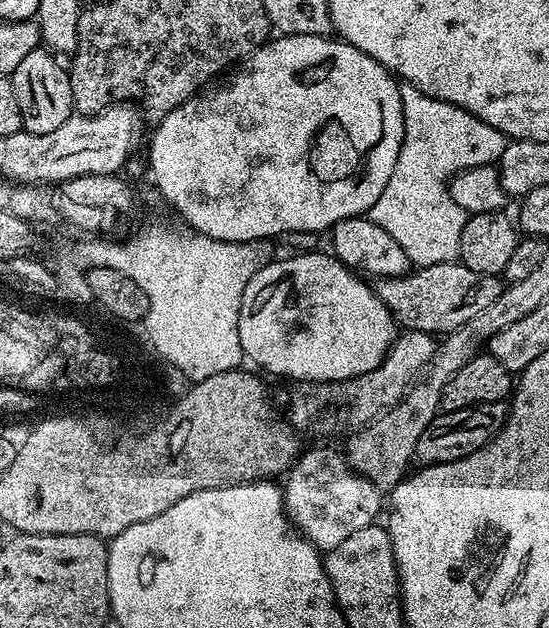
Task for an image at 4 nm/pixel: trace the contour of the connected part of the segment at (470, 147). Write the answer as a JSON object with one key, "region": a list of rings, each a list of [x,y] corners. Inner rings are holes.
{"region":[[[402,86],[401,100],[405,132],[403,145],[399,149],[399,161],[395,161],[395,173],[391,173],[391,181],[387,181],[387,189],[379,193],[379,201],[371,205],[367,218],[375,221],[379,229],[384,229],[386,233],[391,233],[391,237],[395,237],[395,241],[399,243],[403,253],[407,253],[410,264],[414,268],[456,263],[461,254],[459,237],[463,237],[467,212],[459,205],[455,205],[449,192],[449,180],[467,167],[496,164],[505,148],[507,136],[499,133],[499,129],[487,125],[487,121],[475,117],[467,109],[456,107],[447,101],[439,101],[414,87]]]}

